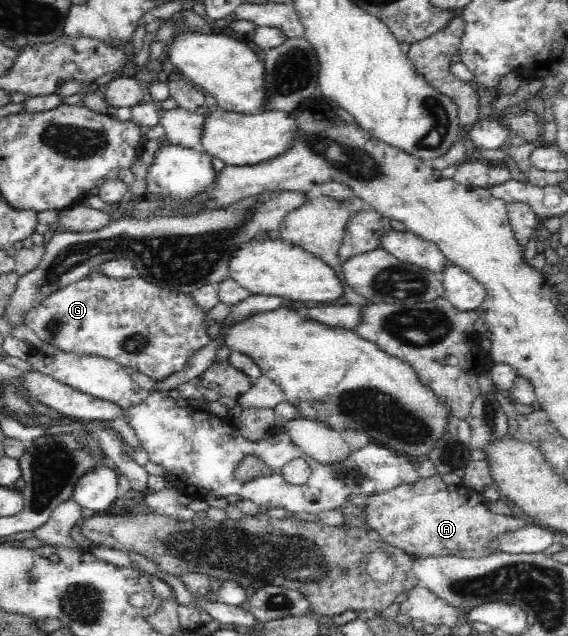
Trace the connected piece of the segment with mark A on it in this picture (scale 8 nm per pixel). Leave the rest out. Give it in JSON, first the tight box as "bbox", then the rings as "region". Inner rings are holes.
{"bbox":[362,473,526,557],"region":[[[438,473],[433,476],[427,478],[420,478],[417,482],[412,482],[406,485],[401,485],[400,487],[396,487],[396,489],[392,489],[386,493],[376,493],[376,495],[372,495],[368,497],[367,503],[364,507],[362,507],[363,511],[366,514],[366,518],[362,518],[362,522],[366,523],[371,527],[371,529],[375,529],[380,534],[381,540],[390,547],[390,550],[394,549],[404,549],[406,553],[408,553],[412,557],[418,556],[443,556],[444,554],[454,554],[460,557],[482,557],[483,555],[494,554],[498,551],[491,551],[491,547],[489,547],[489,543],[496,537],[506,532],[513,532],[519,530],[521,527],[526,525],[526,522],[522,518],[518,518],[517,516],[506,516],[501,514],[492,513],[488,508],[488,501],[484,498],[481,492],[474,491],[470,489],[467,482],[461,482],[460,484],[446,484],[442,480],[442,476]]]}

